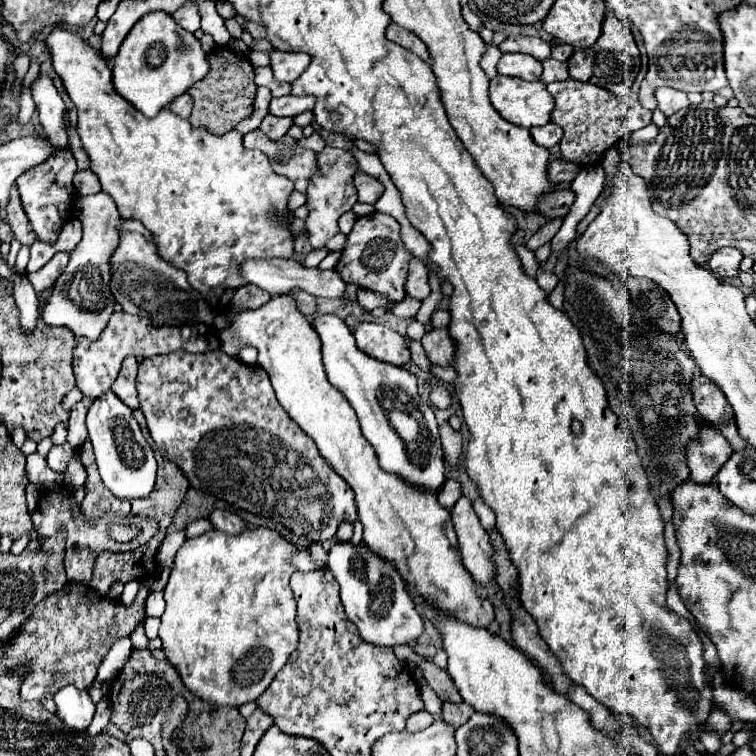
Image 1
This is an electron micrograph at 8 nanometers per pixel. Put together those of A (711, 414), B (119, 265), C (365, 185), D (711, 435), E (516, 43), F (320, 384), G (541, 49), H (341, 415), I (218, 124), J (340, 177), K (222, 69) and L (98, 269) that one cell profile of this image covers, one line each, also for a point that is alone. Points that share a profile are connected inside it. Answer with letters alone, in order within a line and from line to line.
A
B
C
D
E G
F H
I K
J
L

